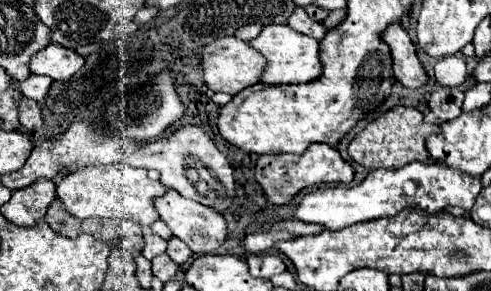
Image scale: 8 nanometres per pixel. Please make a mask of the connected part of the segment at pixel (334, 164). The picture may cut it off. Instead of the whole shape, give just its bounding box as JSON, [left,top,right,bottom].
[255,144,355,206]

